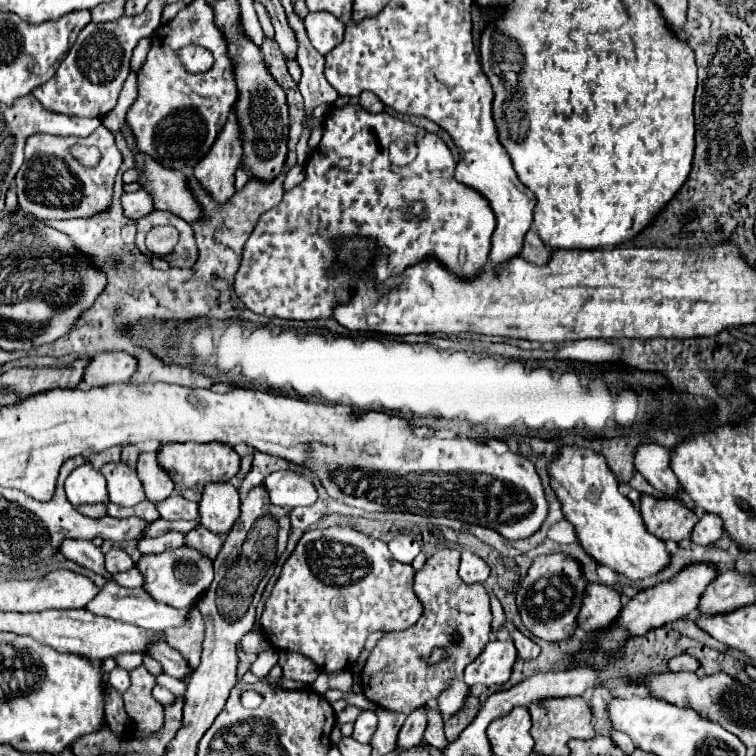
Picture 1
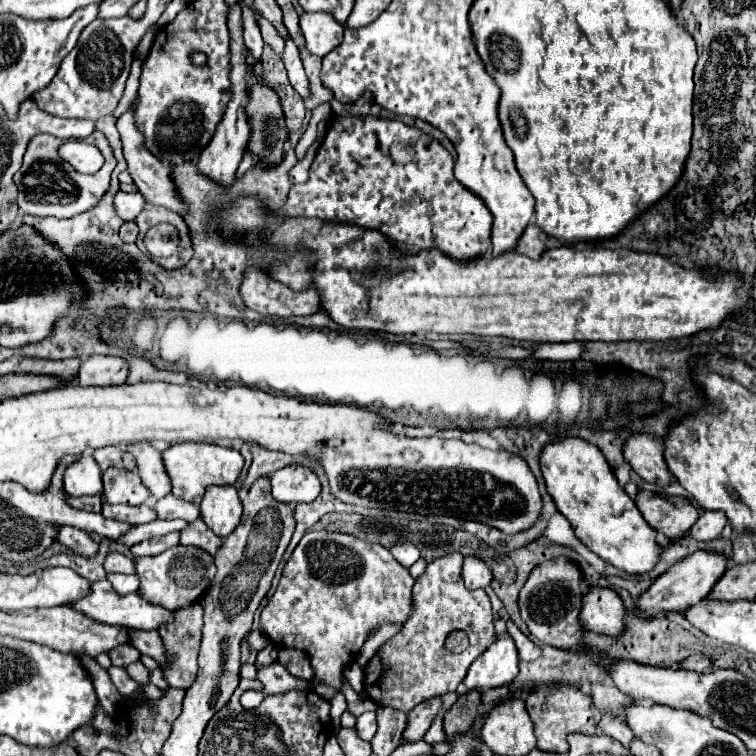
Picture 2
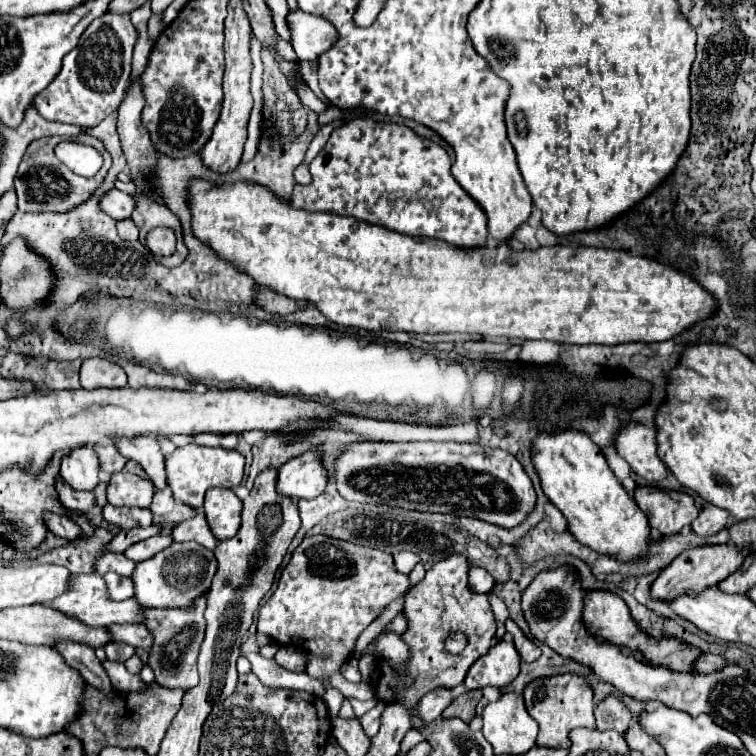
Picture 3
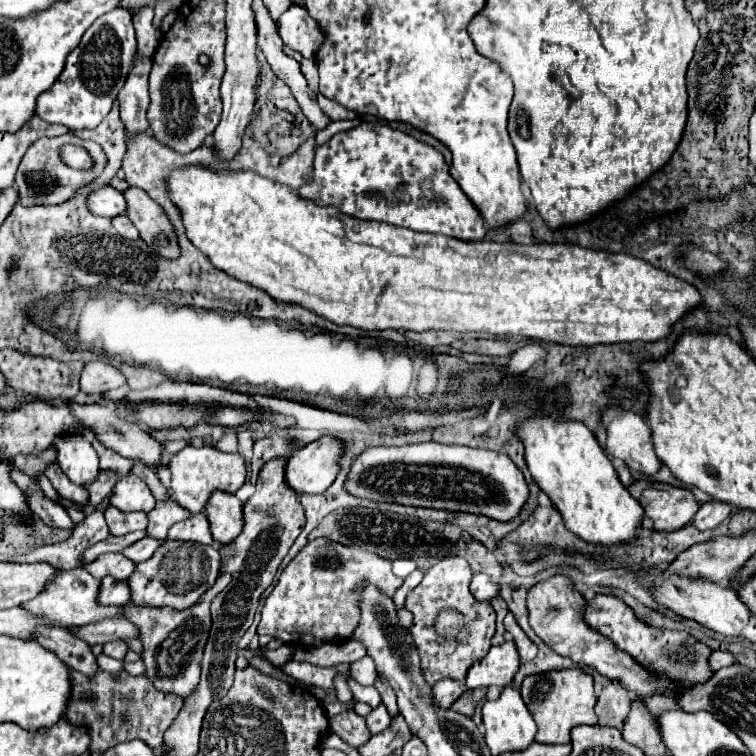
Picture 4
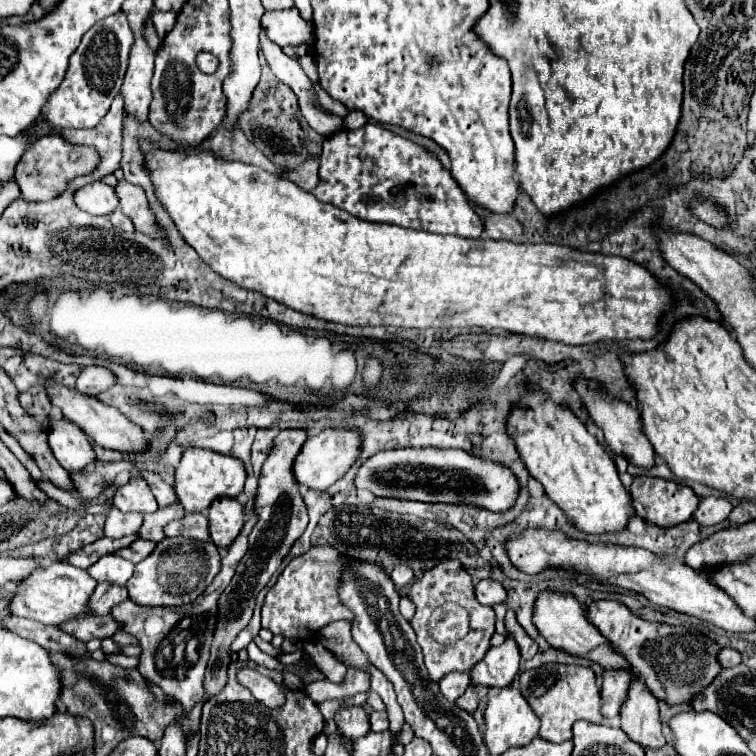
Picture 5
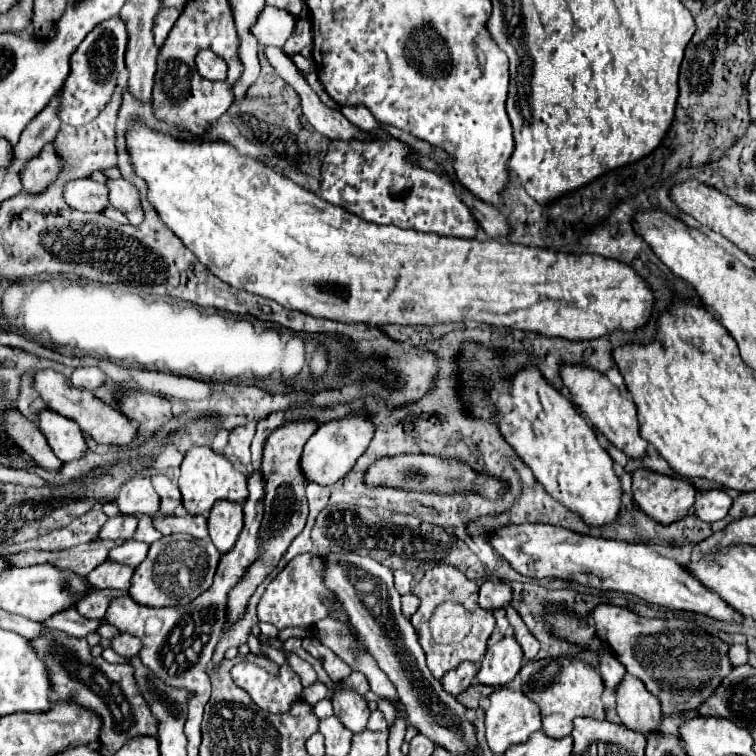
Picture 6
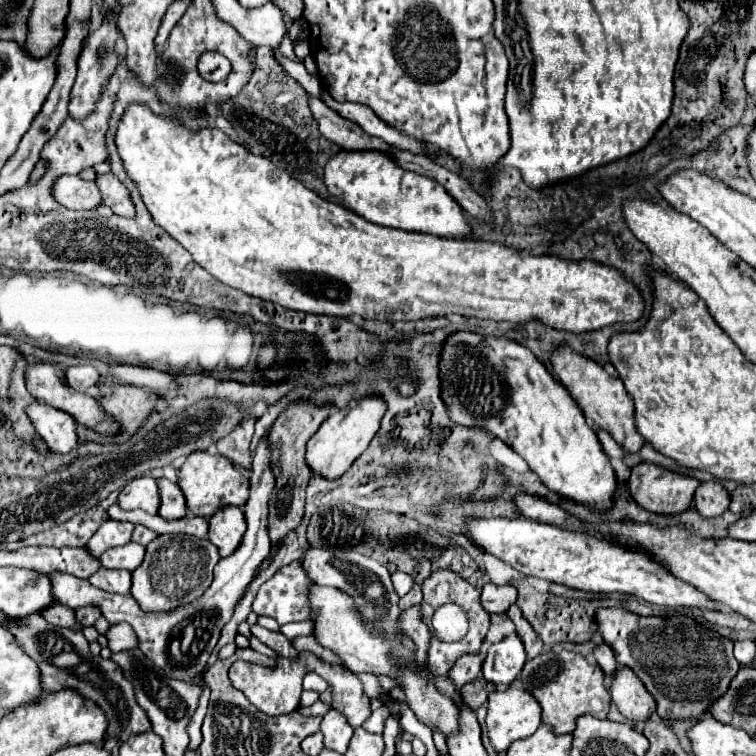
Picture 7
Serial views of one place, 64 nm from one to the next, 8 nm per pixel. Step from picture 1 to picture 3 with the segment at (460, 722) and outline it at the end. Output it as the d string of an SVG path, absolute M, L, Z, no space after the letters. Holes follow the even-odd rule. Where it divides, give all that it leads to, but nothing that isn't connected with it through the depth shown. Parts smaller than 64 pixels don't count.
M470 690L470 692L464 692L462 696L458 696L444 712L442 712L442 718L460 718L464 722L470 722L476 714L476 706L482 698L482 692L480 690Z

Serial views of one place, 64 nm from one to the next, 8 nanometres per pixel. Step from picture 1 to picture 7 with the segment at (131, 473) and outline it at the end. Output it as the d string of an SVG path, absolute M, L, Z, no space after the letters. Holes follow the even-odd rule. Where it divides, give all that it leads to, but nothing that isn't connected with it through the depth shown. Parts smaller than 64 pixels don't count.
M134 478L124 486L124 490L118 496L118 506L122 510L146 510L150 514L158 514L160 506L160 494L154 478Z

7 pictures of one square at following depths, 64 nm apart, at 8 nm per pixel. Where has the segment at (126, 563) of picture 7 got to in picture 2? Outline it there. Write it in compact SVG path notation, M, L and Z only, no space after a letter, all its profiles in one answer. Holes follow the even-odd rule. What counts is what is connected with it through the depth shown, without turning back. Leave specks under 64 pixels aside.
M170 532L166 536L160 536L160 538L150 538L150 540L144 540L140 544L134 544L132 546L132 554L136 558L140 556L156 556L172 546L178 546L180 544L180 534L178 532Z

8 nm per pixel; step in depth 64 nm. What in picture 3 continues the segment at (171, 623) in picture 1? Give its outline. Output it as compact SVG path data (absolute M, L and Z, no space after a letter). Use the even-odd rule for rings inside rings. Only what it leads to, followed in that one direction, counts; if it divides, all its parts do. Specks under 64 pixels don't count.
M88 574L88 576L72 576L72 592L56 598L56 602L48 602L46 606L52 606L56 610L64 610L66 614L72 614L76 618L82 618L82 622L88 622L88 626L112 626L112 624L144 624L146 622L146 608L136 602L136 598L126 598L122 602L116 602L110 598L106 582L100 574Z

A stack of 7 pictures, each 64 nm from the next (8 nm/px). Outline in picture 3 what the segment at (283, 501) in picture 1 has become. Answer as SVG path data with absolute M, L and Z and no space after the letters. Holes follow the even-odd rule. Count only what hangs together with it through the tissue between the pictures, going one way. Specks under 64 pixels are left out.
M314 450L288 460L278 470L276 492L280 496L296 498L296 500L310 500L324 492L328 474L320 464L320 458Z

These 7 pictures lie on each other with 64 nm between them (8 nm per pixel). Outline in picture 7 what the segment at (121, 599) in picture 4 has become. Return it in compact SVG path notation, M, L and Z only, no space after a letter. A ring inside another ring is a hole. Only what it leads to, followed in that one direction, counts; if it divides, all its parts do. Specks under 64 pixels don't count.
M94 604L76 608L76 618L80 618L80 622L84 622L84 626L92 626L100 616L102 616L102 612L100 612L100 608L94 606Z

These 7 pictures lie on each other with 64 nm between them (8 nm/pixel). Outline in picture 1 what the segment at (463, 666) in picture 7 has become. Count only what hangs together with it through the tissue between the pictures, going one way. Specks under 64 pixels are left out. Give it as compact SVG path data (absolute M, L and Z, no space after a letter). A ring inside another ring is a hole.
M416 708L412 714L408 714L402 730L400 730L400 740L396 744L396 748L412 748L418 742L422 742L422 734L426 730L426 716L422 712L422 708Z

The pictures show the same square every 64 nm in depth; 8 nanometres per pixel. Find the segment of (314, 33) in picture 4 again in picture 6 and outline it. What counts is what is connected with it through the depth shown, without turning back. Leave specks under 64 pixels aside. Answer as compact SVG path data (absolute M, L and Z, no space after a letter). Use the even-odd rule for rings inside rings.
M266 6L254 26L254 32L262 46L282 48L284 42L294 34L296 22L298 22L298 16L290 14L288 10Z

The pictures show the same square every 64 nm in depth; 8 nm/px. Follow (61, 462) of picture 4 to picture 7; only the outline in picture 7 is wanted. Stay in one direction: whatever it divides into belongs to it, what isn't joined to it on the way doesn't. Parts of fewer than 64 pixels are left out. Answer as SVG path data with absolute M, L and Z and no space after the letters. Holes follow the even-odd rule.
M32 402L26 412L36 432L46 440L52 452L70 454L78 448L80 438L76 434L76 422L72 416L42 402Z

